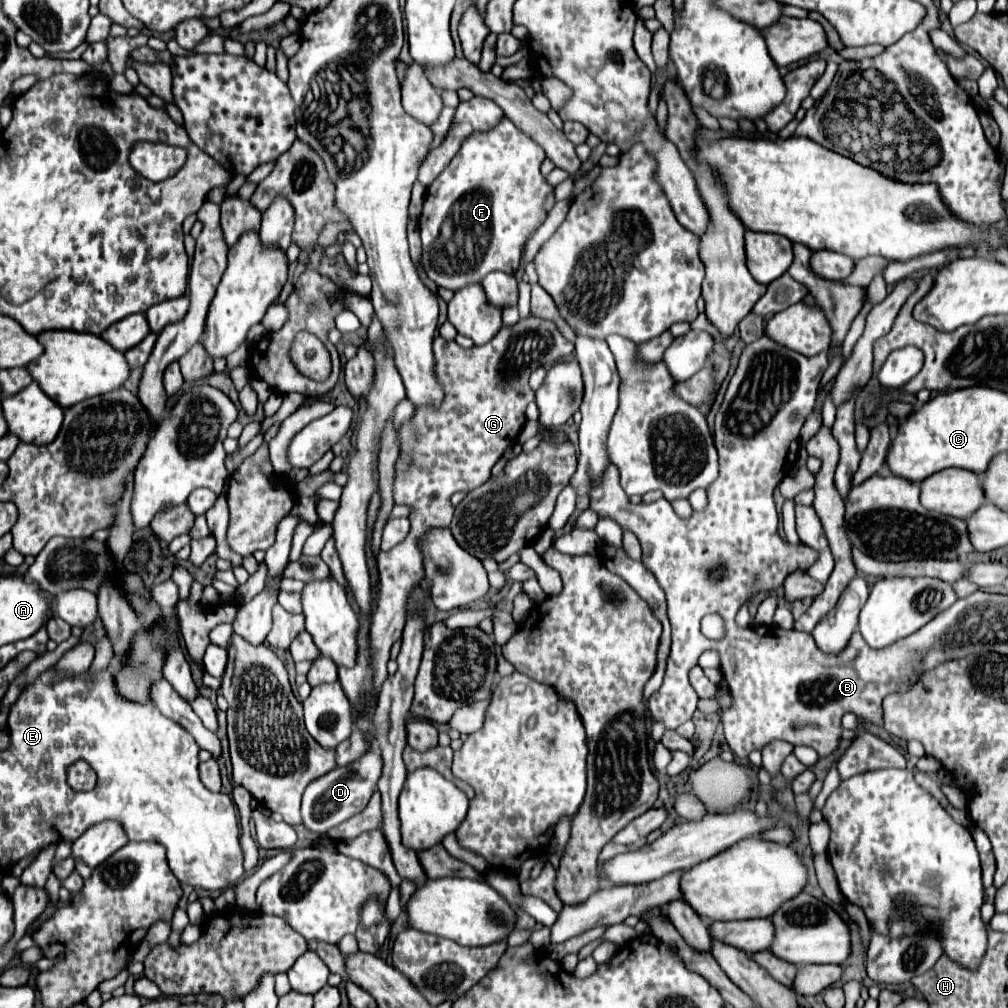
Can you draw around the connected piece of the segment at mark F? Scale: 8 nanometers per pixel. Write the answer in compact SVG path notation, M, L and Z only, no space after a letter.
M508 118L488 132L474 132L462 142L462 148L442 174L428 188L424 210L418 220L422 238L422 270L440 288L458 290L470 284L482 284L488 272L500 270L516 274L520 264L520 248L526 238L546 220L542 208L546 194L552 186L540 174L540 164L546 158L544 150L524 132L520 132Z

